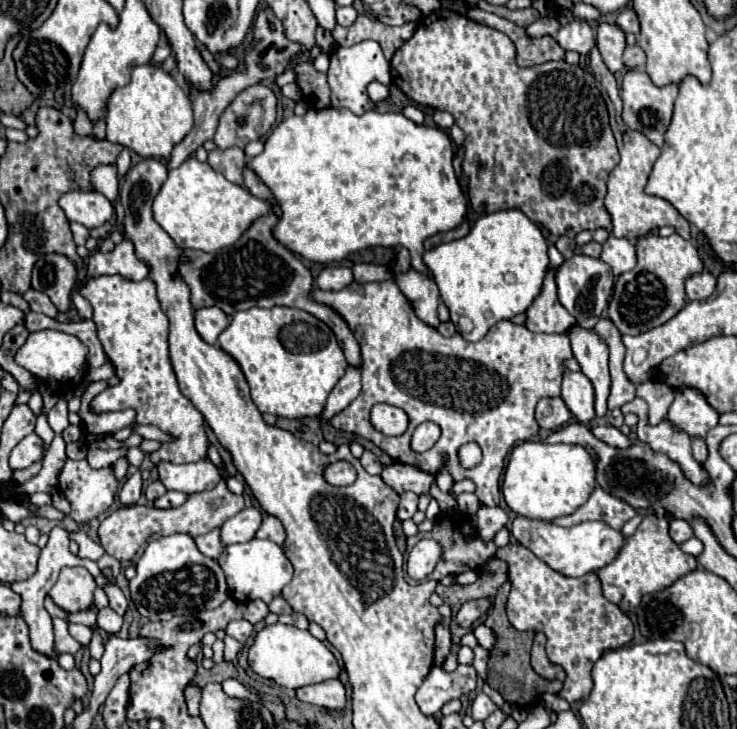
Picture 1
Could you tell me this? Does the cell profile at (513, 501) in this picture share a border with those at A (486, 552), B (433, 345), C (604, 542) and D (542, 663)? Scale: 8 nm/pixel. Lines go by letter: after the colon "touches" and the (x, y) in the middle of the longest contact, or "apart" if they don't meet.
A: apart
B: touches (500, 481)
C: touches (533, 518)
D: apart

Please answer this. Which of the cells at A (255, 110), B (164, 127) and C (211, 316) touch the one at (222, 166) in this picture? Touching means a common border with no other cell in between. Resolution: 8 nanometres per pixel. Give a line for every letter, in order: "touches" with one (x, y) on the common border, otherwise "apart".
A: touches (230, 147)
B: apart
C: apart

